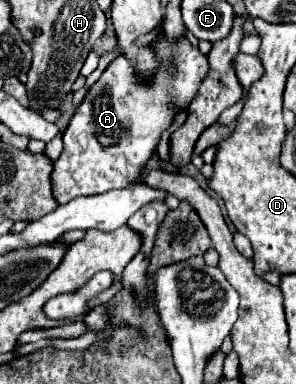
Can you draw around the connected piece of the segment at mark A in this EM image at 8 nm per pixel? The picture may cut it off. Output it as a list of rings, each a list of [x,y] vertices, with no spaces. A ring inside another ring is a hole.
[[[161,34],[157,58],[163,66],[149,84],[137,84],[131,64],[123,56],[117,56],[91,86],[63,134],[63,154],[53,162],[51,184],[59,204],[67,204],[77,196],[103,194],[139,182],[141,168],[145,168],[157,148],[161,134],[173,124],[177,112],[195,98],[209,68],[207,56],[187,38],[171,44]],[[171,60],[177,64],[175,74],[169,74]]]

